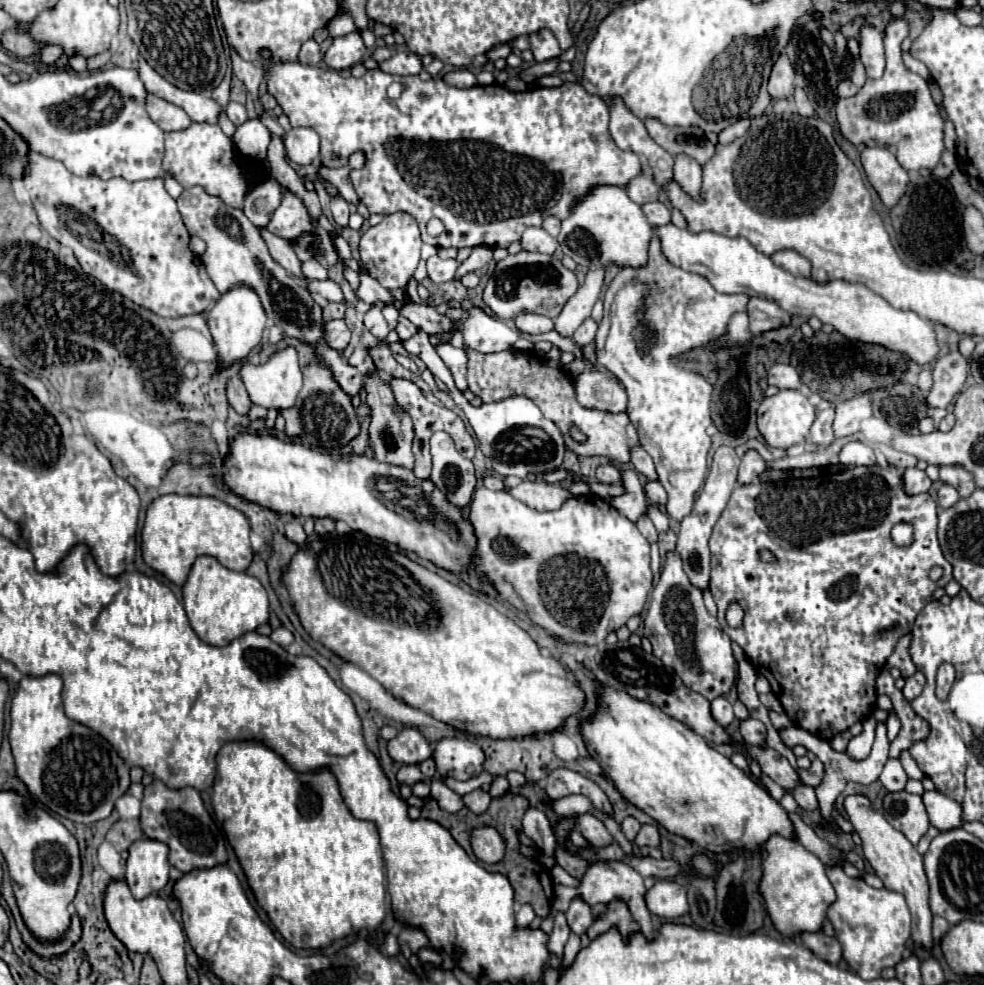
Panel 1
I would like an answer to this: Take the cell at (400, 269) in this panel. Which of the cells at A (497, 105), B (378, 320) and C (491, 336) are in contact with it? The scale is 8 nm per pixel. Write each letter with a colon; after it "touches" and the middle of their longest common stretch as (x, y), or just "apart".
A: touches (414, 218)
B: apart
C: apart

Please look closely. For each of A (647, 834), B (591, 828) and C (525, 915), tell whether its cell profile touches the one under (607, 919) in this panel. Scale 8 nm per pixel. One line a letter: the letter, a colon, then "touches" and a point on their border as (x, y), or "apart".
A: apart
B: apart
C: apart

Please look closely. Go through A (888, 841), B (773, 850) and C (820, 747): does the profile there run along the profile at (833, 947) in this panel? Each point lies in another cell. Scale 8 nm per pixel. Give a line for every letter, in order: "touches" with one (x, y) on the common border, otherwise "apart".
A: apart
B: touches (807, 931)
C: apart

